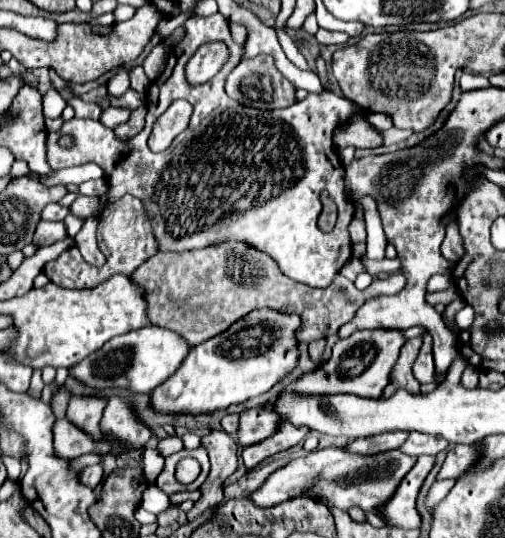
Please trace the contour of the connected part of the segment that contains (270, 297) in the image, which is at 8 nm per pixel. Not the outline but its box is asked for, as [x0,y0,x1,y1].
[131,241,405,347]

